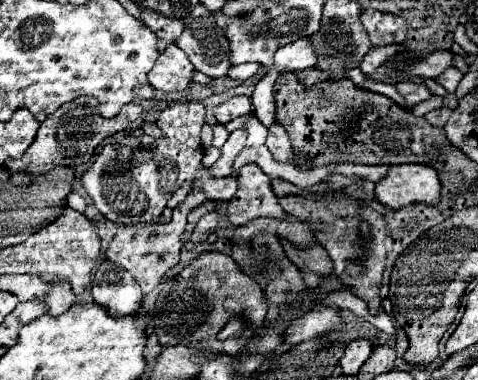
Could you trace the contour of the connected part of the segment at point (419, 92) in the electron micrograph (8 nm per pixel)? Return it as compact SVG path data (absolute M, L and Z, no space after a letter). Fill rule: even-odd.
M399 82L397 90L407 100L409 106L415 106L415 104L419 104L423 100L429 100L433 96L425 84L415 84L415 82Z

